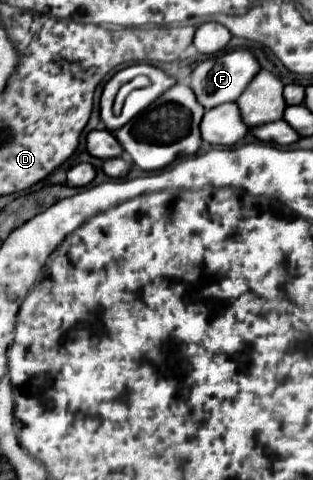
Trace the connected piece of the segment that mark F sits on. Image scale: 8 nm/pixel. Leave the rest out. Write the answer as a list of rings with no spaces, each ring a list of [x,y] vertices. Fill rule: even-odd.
[[[232,50],[232,52],[224,52],[224,54],[218,54],[214,58],[200,62],[192,72],[190,88],[194,90],[198,102],[206,110],[210,110],[224,102],[236,102],[238,96],[246,90],[246,86],[258,72],[260,72],[260,64],[250,50]]]

